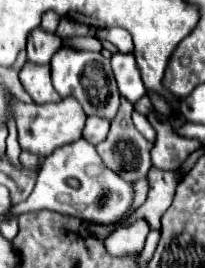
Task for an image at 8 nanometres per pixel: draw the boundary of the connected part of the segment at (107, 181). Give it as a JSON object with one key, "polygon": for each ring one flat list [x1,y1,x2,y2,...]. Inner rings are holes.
{"polygon":[[72,142,68,146,62,146,56,150,48,160,42,162,38,182,34,192,30,194,28,200,20,202,16,206,16,214,24,210,54,210,60,214,70,214,70,216,114,216,114,222,124,218,126,212,132,208,134,202,134,188,132,182,126,182,118,172,108,170,104,162,100,160,96,148,90,142],[68,178,78,178,80,188,74,190,66,184]]}

